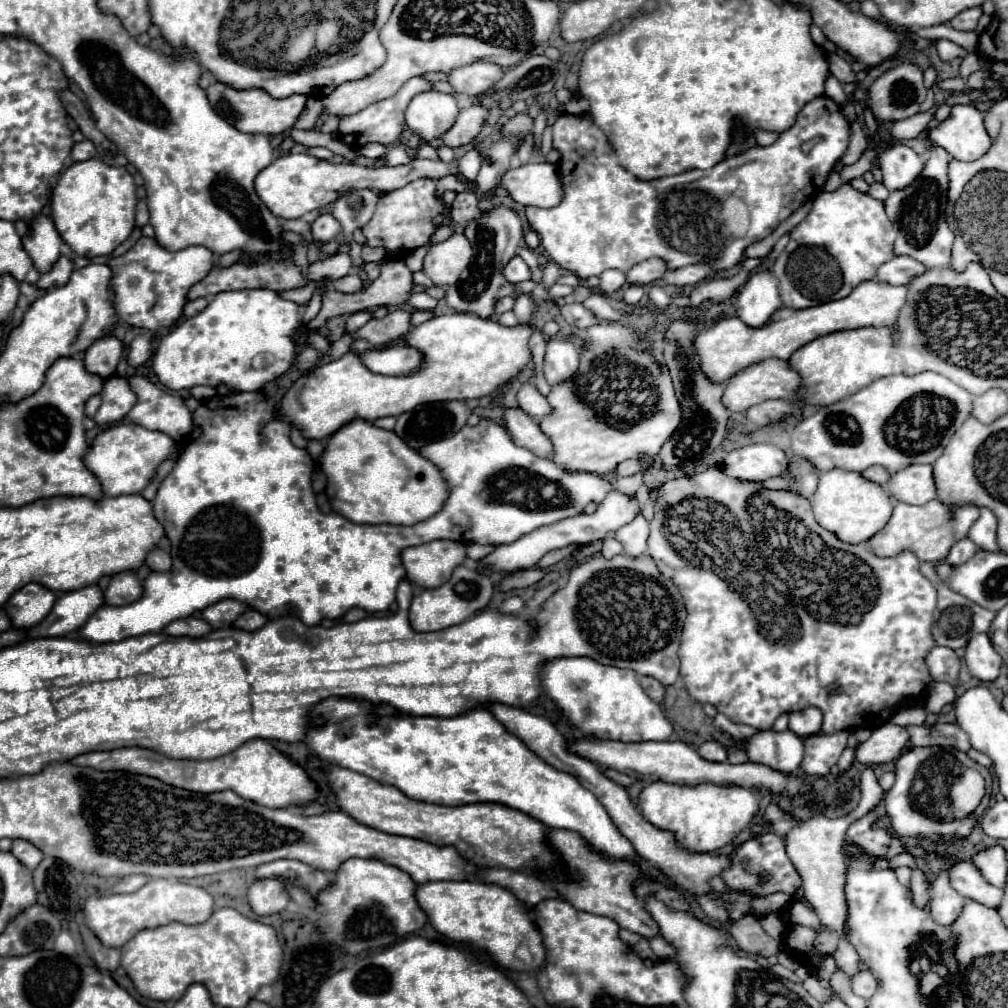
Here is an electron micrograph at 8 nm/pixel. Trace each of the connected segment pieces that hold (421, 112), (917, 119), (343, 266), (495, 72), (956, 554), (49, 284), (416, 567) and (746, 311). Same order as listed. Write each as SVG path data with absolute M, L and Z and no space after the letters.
M436 90L414 96L406 108L406 126L420 136L422 142L440 138L456 122L460 108L454 96Z
M924 112L924 114L914 114L910 118L904 118L904 120L898 120L892 128L890 128L890 136L894 140L908 140L908 138L916 138L920 132L926 130L928 122L932 120L932 114L934 112Z
M342 252L342 254L332 254L320 262L312 263L306 278L313 282L318 282L322 278L334 278L332 274L338 274L342 278L350 270L352 270L352 258L348 252Z
M474 62L470 66L452 70L448 74L448 82L456 88L458 94L484 94L488 88L492 88L502 76L504 68L490 62Z
M962 538L960 542L956 542L956 544L952 546L952 550L950 550L946 562L950 562L952 566L958 566L958 564L970 560L970 558L972 558L974 554L978 554L980 550L982 550L982 548L976 546L970 538Z
M60 256L60 258L58 258L58 262L52 266L52 270L50 270L50 272L40 274L40 280L36 282L36 286L38 286L38 288L44 288L44 290L64 286L64 284L70 280L72 270L74 270L72 260L70 260L70 258L66 258L66 256Z
M432 540L420 546L408 546L400 552L408 580L420 588L442 586L454 566L466 560L464 544L452 540Z
M756 272L738 290L734 310L742 322L760 328L782 306L778 294L778 280L770 272Z

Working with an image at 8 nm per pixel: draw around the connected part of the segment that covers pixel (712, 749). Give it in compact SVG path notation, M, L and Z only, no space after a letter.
M716 740L704 742L704 744L698 748L698 754L700 754L704 760L710 760L710 762L726 762L726 750L724 750L722 744L716 742Z

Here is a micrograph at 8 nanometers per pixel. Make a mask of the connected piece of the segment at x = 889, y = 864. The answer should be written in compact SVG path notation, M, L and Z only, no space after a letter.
M902 852L902 854L898 854L898 856L896 856L896 858L892 858L892 860L882 860L882 858L878 858L878 860L874 862L874 866L886 866L886 868L910 866L910 868L914 868L914 866L916 866L916 862L914 862L914 858L912 858L908 852Z

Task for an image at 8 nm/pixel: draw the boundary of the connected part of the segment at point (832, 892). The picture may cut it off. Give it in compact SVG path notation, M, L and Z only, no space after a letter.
M866 768L860 776L860 792L862 792L862 800L860 800L858 808L842 818L826 818L826 816L818 814L806 822L796 822L784 810L780 810L776 804L768 806L766 814L764 814L766 822L770 822L770 826L772 826L772 832L782 836L782 840L786 844L788 858L796 866L796 870L802 878L804 894L816 908L816 914L818 914L822 926L826 926L828 930L836 930L842 936L840 946L832 956L834 956L836 964L842 970L846 970L846 974L850 974L850 976L854 976L860 970L858 968L860 962L858 962L858 954L854 954L854 948L846 942L846 930L842 930L842 926L846 924L846 898L842 898L842 882L846 882L846 858L842 854L842 842L846 838L848 826L852 822L860 820L864 814L868 814L884 796L884 790L880 788L880 784L870 768Z

